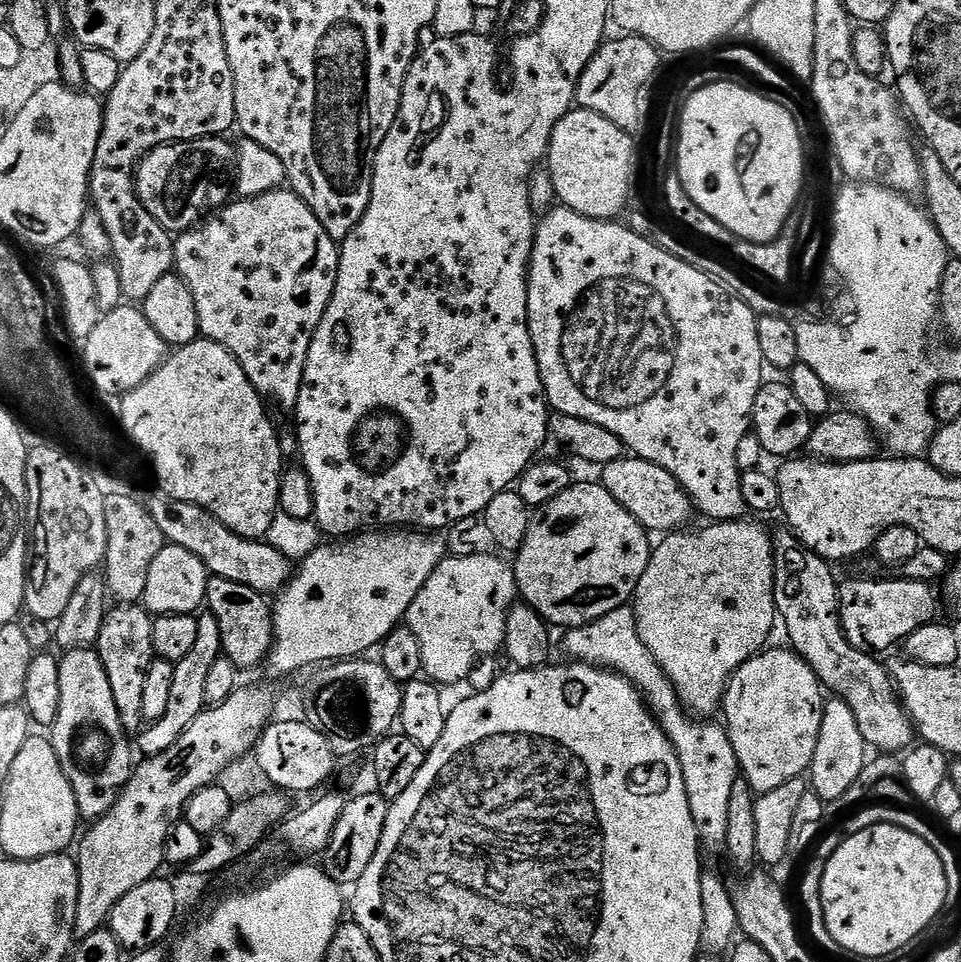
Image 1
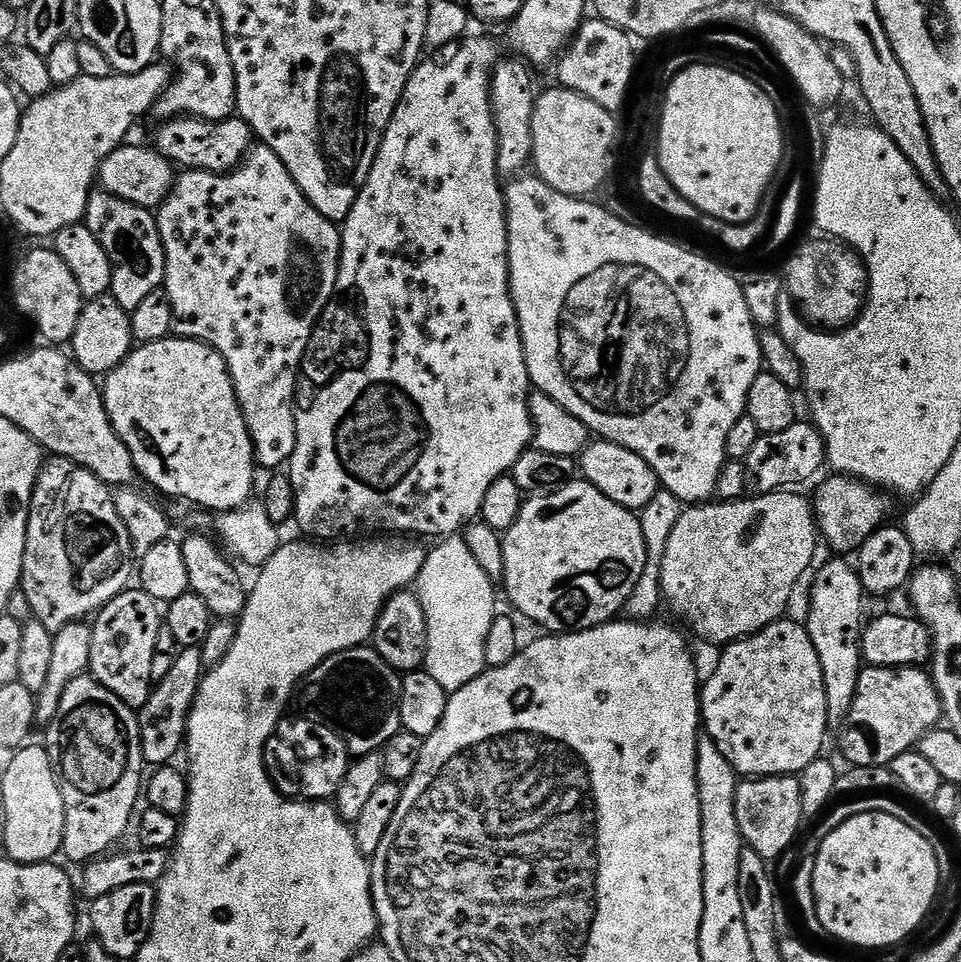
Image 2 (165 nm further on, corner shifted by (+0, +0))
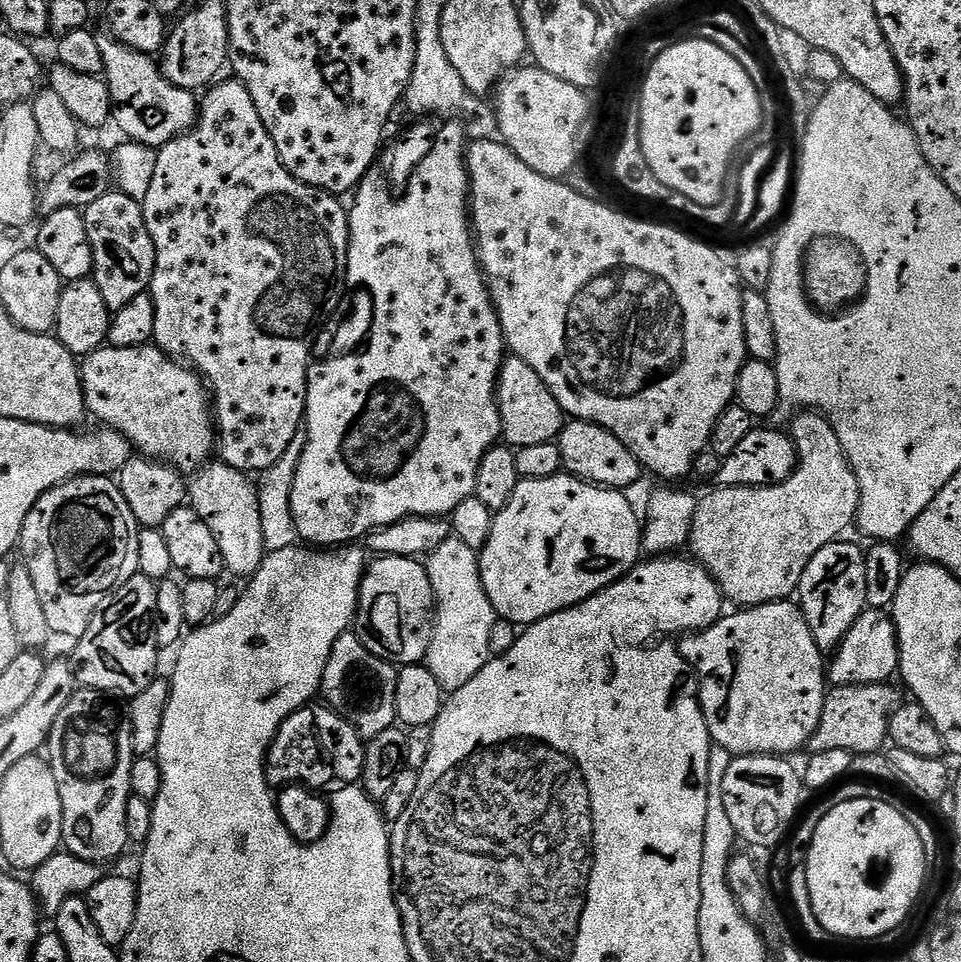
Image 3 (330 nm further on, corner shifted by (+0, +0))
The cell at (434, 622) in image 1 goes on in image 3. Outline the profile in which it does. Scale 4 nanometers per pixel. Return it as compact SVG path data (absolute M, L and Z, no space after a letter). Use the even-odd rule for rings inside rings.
M449 538L430 553L426 567L436 596L436 631L426 657L426 667L434 678L438 678L438 686L451 694L462 690L470 678L488 665L492 656L491 631L498 617L482 586L478 552L466 546L466 542Z

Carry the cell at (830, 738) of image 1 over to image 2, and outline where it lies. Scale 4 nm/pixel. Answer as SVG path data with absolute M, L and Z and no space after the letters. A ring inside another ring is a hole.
M832 558L829 564L820 568L816 581L812 584L812 601L808 604L806 627L814 650L818 650L818 662L822 662L822 682L826 686L826 706L828 722L840 726L847 721L850 706L854 704L854 694L858 688L858 678L862 667L860 637L865 623L864 600L866 593L860 575L847 559Z

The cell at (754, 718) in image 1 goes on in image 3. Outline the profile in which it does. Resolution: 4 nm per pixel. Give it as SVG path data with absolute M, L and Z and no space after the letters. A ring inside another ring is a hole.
M776 600L773 604L759 604L757 608L744 608L736 610L733 616L721 615L716 623L695 634L688 634L679 641L680 655L698 670L698 683L700 686L700 708L706 718L708 733L712 736L715 747L725 748L733 757L738 756L778 756L787 757L787 752L796 752L803 749L815 735L820 726L820 719L824 713L824 697L826 695L826 656L820 651L818 642L814 642L814 634L810 634L810 626L806 622L804 613L795 603L788 600Z

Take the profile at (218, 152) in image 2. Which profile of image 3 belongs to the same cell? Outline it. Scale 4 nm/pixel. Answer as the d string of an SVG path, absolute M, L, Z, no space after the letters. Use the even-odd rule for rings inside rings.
M100 36L102 46L102 62L104 63L103 79L108 81L108 89L112 91L112 102L116 109L114 112L114 124L117 124L125 132L127 139L134 143L145 144L145 146L158 150L166 142L170 142L187 132L198 119L198 100L191 91L179 88L171 84L165 78L161 65L156 64L151 55L139 52L130 46L126 46L119 38Z

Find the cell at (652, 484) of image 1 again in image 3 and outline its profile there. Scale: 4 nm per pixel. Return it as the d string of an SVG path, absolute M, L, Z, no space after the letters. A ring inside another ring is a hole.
M569 419L560 431L558 443L562 450L563 471L586 480L590 484L599 484L602 488L628 490L631 484L636 484L642 475L638 458L614 438L602 426L592 424L589 420Z

